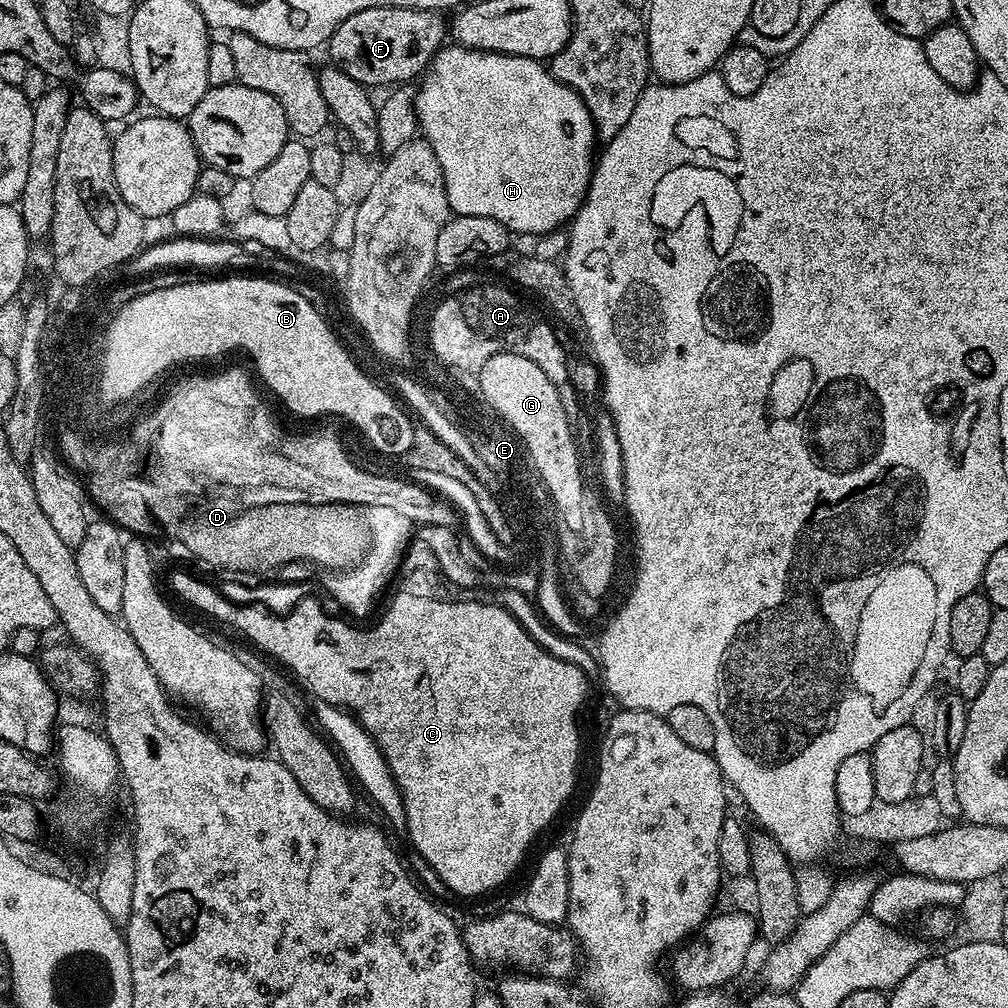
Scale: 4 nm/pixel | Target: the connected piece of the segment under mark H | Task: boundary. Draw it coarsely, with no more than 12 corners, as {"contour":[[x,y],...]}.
{"contour":[[441,47],[416,88],[449,209],[539,238],[590,110],[539,60]]}

